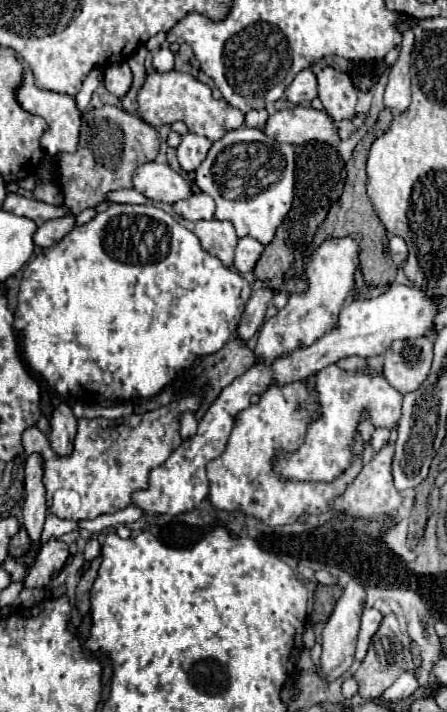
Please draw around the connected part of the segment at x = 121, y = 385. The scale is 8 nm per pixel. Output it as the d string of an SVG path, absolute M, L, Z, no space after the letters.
M112 204L106 212L96 214L88 224L74 226L72 232L68 232L58 244L42 250L36 254L32 262L28 262L20 294L18 294L18 306L14 312L14 328L24 334L24 358L26 362L64 398L74 402L92 402L92 404L120 404L130 402L134 398L150 398L158 394L166 384L170 384L178 372L190 368L196 358L208 356L218 352L226 346L234 330L238 328L238 322L242 318L244 306L250 300L250 284L230 268L224 268L224 264L208 254L194 232L186 230L182 224L178 224L168 212L156 206L132 206L132 204Z

